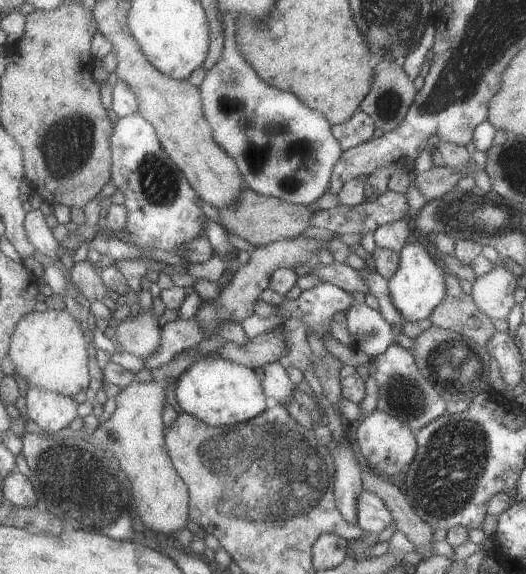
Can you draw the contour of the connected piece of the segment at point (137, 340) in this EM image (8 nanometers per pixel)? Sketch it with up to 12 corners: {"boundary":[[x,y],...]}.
{"boundary":[[135,311],[115,323],[121,352],[145,362],[162,342],[160,318]]}

